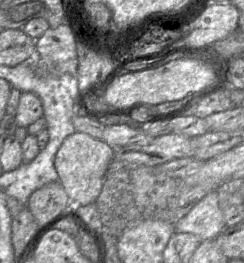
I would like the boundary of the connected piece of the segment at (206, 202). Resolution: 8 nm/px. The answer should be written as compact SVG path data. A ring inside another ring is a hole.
M216 190L209 192L180 220L175 232L192 233L201 241L215 239L225 228Z

